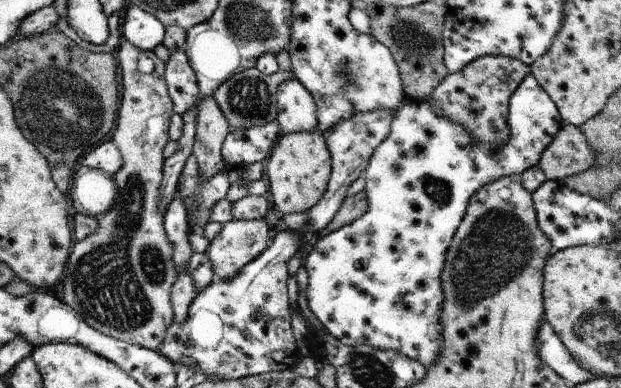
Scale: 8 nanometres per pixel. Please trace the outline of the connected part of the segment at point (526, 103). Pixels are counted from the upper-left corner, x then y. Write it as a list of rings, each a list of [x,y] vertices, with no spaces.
[[[532,73],[526,76],[520,83],[520,86],[512,93],[509,100],[507,117],[510,138],[499,151],[496,151],[495,149],[490,149],[488,145],[481,145],[477,141],[474,141],[471,134],[462,125],[456,125],[450,122],[450,119],[437,115],[431,107],[430,100],[412,100],[412,102],[406,103],[397,110],[388,138],[375,150],[370,164],[363,174],[366,181],[364,191],[366,191],[367,194],[369,209],[360,218],[354,220],[354,222],[344,225],[337,231],[324,235],[322,238],[320,237],[316,244],[314,244],[312,251],[308,254],[303,266],[308,273],[308,287],[306,289],[308,306],[314,313],[314,316],[322,322],[326,330],[328,330],[328,333],[335,339],[351,347],[356,345],[370,345],[375,349],[382,349],[383,351],[393,350],[398,354],[418,361],[419,364],[426,369],[429,369],[437,362],[443,350],[443,342],[445,342],[443,338],[443,328],[441,326],[441,314],[443,314],[445,302],[442,274],[447,262],[447,250],[450,248],[455,233],[458,232],[460,223],[466,214],[470,197],[474,196],[481,186],[488,184],[494,179],[504,175],[521,175],[531,166],[538,165],[540,157],[543,156],[543,150],[554,140],[556,133],[563,126],[563,120],[558,112],[556,103],[548,96],[548,93],[540,86],[540,83],[534,76],[532,76]]]

